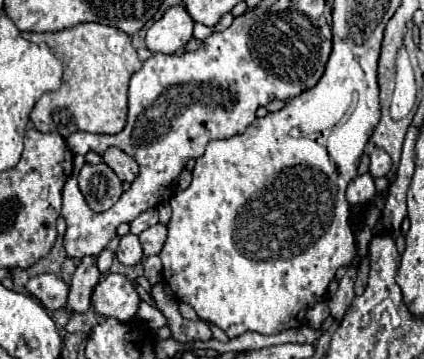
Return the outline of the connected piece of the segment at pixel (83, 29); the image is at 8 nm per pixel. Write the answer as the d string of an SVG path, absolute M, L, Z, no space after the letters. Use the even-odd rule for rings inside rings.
M79 23L71 29L55 31L45 35L45 43L49 45L51 53L55 53L57 59L63 61L65 73L63 83L57 91L45 93L31 111L31 121L41 133L59 133L61 137L69 137L75 131L87 131L87 133L107 133L115 135L125 127L127 119L127 87L129 79L135 71L141 69L141 61L137 57L137 51L131 45L131 37L123 33L117 27L101 25L101 23Z

